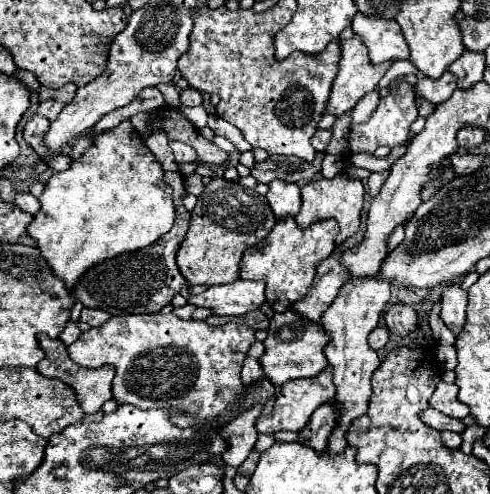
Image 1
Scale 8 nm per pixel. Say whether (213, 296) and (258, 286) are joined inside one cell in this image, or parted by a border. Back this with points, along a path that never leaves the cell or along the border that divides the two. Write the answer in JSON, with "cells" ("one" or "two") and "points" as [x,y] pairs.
{"cells":"one","points":[[223,299]]}

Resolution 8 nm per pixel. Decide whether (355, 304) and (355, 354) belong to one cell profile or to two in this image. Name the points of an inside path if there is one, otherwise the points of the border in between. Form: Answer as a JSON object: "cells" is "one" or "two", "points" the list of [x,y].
{"cells":"one","points":[[352,329]]}

